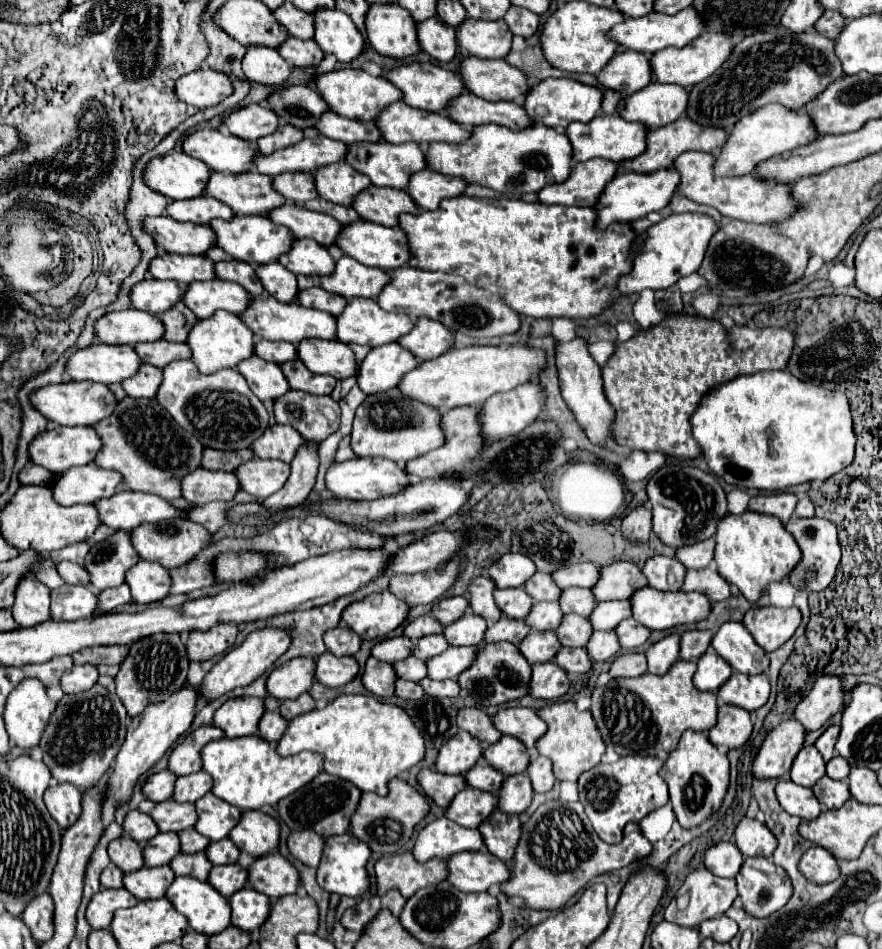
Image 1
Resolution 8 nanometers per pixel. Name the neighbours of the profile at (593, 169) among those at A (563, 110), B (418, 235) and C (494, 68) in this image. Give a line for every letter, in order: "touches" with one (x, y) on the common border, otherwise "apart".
A: apart
B: touches (564, 205)
C: apart

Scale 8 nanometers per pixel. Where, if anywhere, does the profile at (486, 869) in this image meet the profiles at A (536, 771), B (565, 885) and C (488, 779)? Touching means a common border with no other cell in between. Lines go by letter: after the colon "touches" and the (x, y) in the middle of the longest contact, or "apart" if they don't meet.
A: apart
B: touches (510, 875)
C: apart

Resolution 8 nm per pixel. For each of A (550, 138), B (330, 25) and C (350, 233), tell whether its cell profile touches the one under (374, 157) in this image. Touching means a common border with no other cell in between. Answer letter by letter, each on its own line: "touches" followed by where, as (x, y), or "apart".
A: touches (424, 157)
B: apart
C: apart

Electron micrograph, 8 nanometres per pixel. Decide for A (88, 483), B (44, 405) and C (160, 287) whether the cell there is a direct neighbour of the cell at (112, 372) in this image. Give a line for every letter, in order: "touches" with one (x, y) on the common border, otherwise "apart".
A: apart
B: touches (89, 380)
C: apart

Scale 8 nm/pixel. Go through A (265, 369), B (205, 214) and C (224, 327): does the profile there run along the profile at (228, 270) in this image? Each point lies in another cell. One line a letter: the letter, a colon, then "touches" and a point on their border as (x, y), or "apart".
A: apart
B: apart
C: apart

